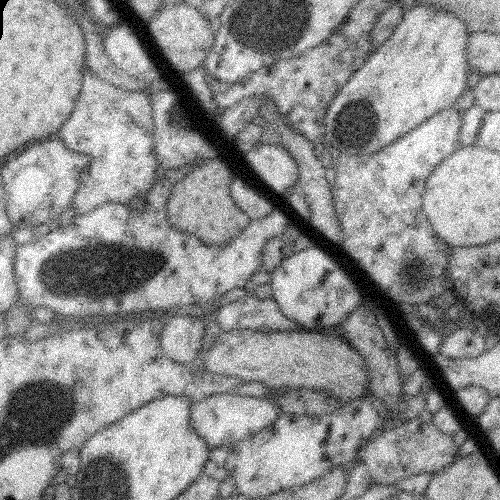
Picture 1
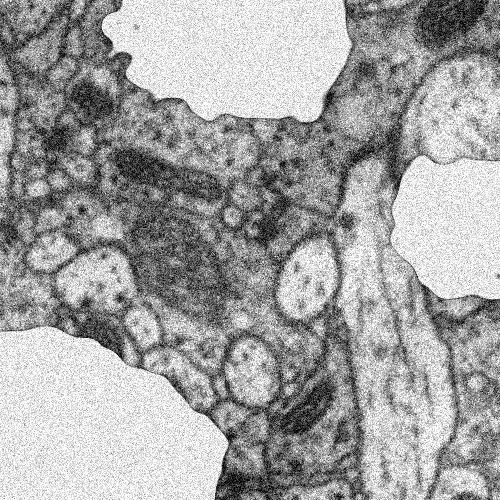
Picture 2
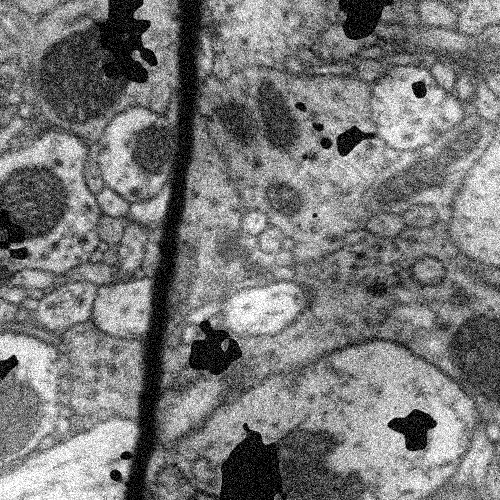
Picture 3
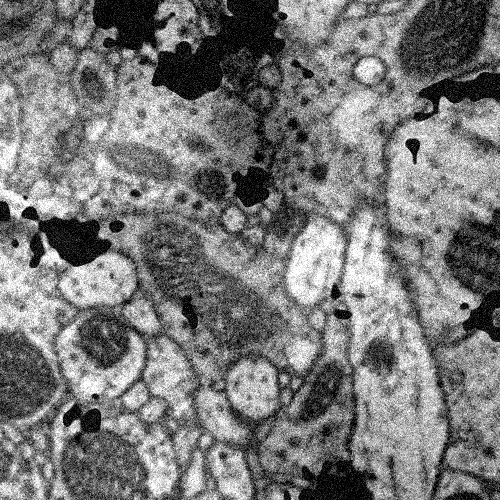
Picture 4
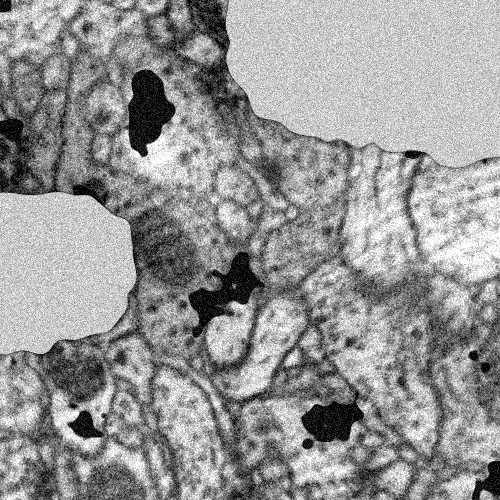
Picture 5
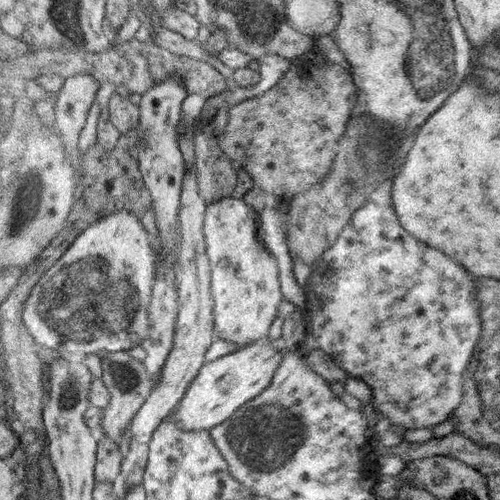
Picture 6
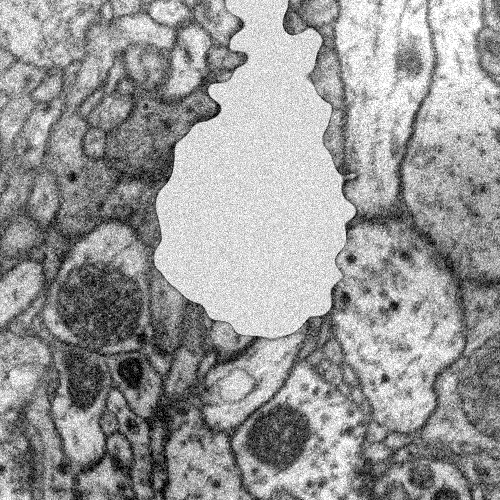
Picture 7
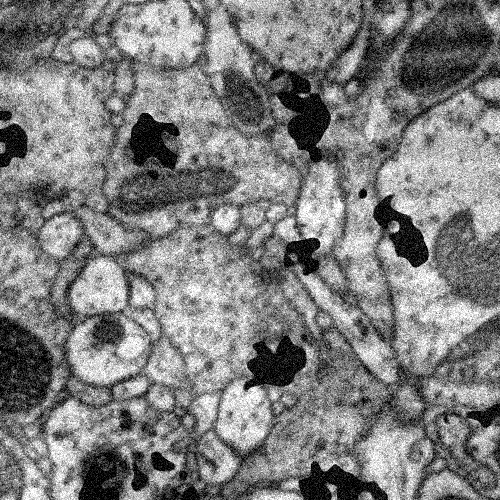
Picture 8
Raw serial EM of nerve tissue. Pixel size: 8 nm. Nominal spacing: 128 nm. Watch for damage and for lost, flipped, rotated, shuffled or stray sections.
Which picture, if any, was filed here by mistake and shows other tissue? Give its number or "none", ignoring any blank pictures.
1

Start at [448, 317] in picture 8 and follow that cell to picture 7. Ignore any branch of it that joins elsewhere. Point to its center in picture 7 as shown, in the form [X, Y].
[478, 180]

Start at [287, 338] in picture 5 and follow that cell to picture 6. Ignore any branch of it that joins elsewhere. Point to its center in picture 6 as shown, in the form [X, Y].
[225, 385]

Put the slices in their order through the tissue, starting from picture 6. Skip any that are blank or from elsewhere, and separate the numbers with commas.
6, 7, 5, 2, 4, 3, 8

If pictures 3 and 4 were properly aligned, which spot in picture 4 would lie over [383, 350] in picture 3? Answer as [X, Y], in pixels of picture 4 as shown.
[395, 151]

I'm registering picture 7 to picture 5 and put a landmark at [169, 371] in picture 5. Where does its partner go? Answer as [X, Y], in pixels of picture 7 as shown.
[171, 385]

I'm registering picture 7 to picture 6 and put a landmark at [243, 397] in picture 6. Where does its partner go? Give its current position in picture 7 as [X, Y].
[254, 399]

